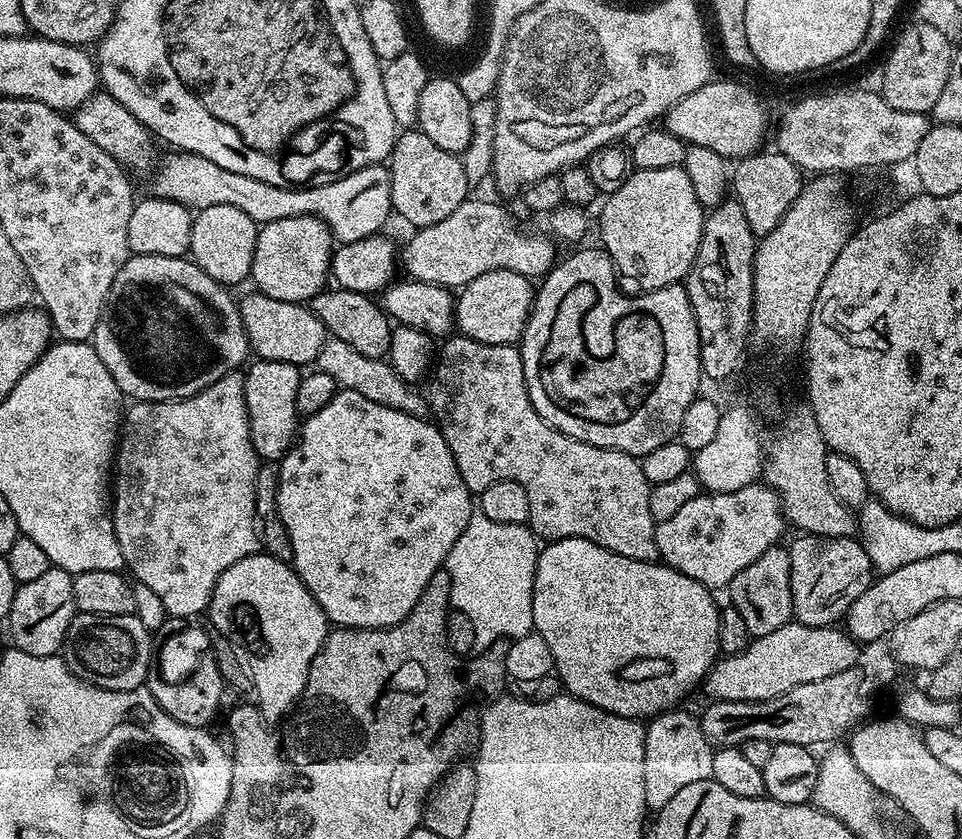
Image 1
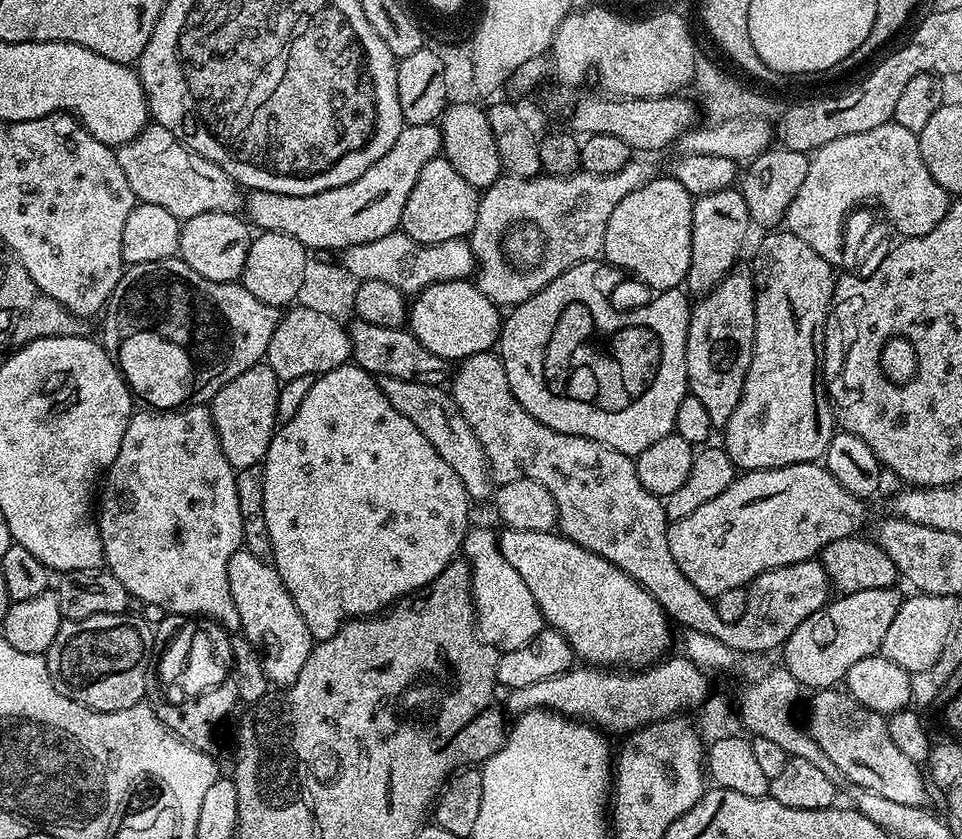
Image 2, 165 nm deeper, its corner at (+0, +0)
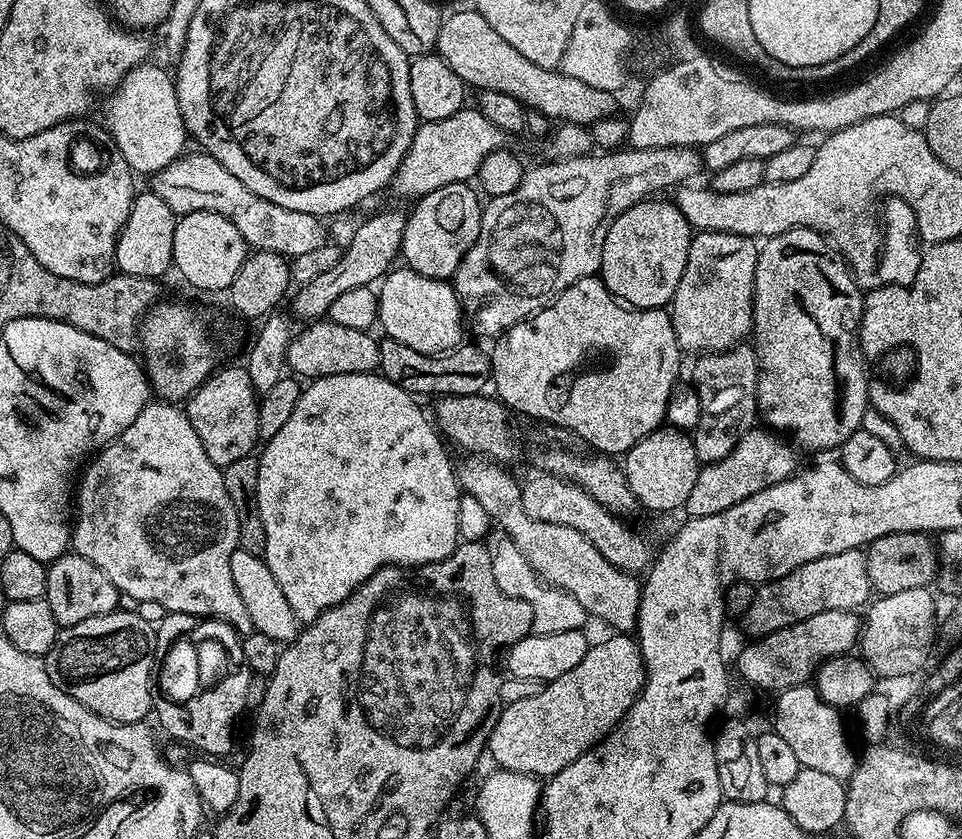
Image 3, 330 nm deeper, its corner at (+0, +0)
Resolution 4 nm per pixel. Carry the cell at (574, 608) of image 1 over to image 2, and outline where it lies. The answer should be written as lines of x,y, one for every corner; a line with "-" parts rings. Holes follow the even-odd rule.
504,528
499,533
498,543
502,556
526,582
538,610
547,627
558,630
566,642
570,642
573,653
580,656
585,665
599,666
609,670
639,670
649,664
655,664
669,655
672,644
670,617
643,586
630,574
626,574
614,562
578,546
574,541
561,536
559,531
539,532
538,530
514,530

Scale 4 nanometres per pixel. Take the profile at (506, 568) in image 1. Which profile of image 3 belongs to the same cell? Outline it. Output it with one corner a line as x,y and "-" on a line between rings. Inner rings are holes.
513,546
495,547
492,561
494,562
494,580
498,582
498,590
510,598
518,598
526,602
532,611
532,632
538,634
558,634
558,630
581,630
590,615
581,602
573,594
560,588
544,583
531,568
529,562
522,556
520,550

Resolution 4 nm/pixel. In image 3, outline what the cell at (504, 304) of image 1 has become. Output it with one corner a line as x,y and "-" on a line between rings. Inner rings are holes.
407,266
393,267
388,275
383,277
378,288
378,324
379,327
384,327
383,335
387,339
402,342
402,346
410,346
410,350
418,350
428,356
453,351
463,341
460,339
463,338
464,332
466,333
466,321
460,299
456,297
455,287
448,280
420,276

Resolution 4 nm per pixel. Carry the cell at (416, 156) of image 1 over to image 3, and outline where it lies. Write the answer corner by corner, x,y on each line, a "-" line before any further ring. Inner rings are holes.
467,183
451,184
427,192
413,203
416,205
412,212
407,213
408,221
402,236
400,256
403,263
418,275
435,280
455,277
462,258
470,246
474,246
480,233
482,200
475,187
468,187
472,186

